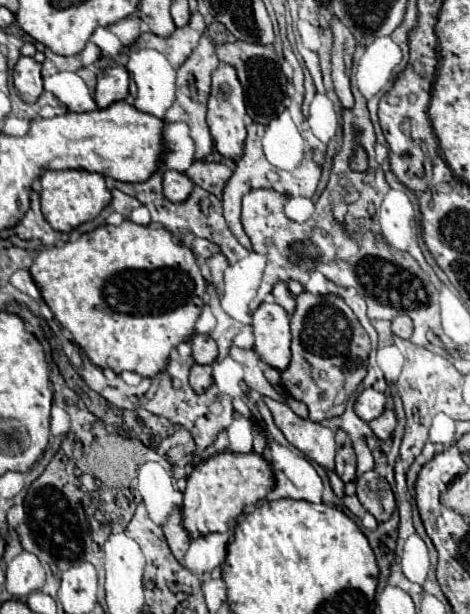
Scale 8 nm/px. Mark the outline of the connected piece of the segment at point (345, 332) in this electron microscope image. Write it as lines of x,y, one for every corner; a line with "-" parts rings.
308,291
296,297
296,313
290,319
290,327
292,327
292,363
288,371
282,373
282,387
294,399
306,403
310,419
316,423
342,415
348,399
354,395
354,391
366,377
370,353
370,339
366,331
358,323
352,309
338,295
312,295

